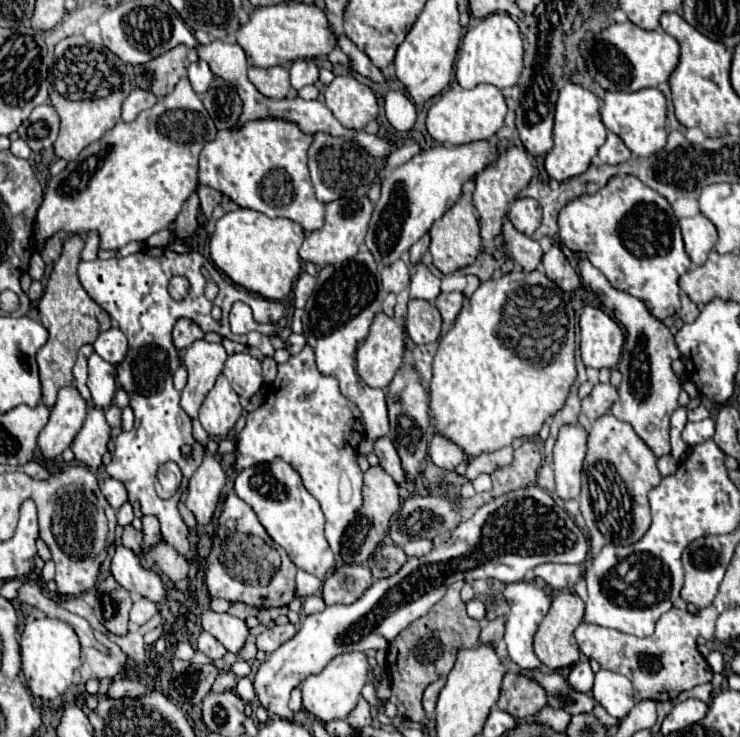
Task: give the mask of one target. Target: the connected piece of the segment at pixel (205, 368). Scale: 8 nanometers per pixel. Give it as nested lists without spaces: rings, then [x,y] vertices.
[[[200,339],[186,349],[184,365],[188,369],[188,383],[180,393],[180,405],[192,419],[198,417],[198,409],[206,393],[214,387],[216,377],[222,373],[224,361],[226,351],[220,343],[208,343]]]

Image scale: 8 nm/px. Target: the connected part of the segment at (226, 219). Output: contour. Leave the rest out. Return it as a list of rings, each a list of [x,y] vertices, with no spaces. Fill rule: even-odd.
[[[236,209],[216,221],[216,231],[210,237],[210,257],[212,257],[214,265],[220,271],[224,271],[236,285],[242,285],[244,289],[258,293],[266,299],[280,301],[280,299],[288,297],[294,281],[298,279],[298,275],[302,271],[302,263],[298,257],[298,249],[300,249],[302,241],[304,241],[304,229],[290,219],[280,219],[280,217],[270,219],[264,213],[258,213],[252,209]]]

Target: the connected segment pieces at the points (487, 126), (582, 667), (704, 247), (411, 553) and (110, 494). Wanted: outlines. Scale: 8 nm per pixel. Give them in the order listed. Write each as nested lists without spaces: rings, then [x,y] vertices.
[[[478,85],[474,89],[448,89],[442,97],[430,107],[426,117],[426,129],[432,139],[444,145],[462,145],[470,141],[482,141],[504,125],[506,101],[500,89],[494,85]]]
[[[578,661],[576,665],[572,665],[572,671],[568,675],[568,683],[576,689],[576,691],[590,691],[594,685],[594,673],[590,669],[588,661]]]
[[[696,215],[696,217],[680,219],[680,227],[688,257],[692,259],[694,265],[702,265],[718,239],[718,231],[714,223],[704,215]]]
[[[414,539],[409,541],[403,550],[407,557],[422,557],[432,549],[432,541],[429,539]]]
[[[106,479],[106,481],[104,481],[104,487],[102,487],[102,495],[110,501],[110,505],[112,505],[116,511],[128,501],[126,487],[124,487],[118,479]]]

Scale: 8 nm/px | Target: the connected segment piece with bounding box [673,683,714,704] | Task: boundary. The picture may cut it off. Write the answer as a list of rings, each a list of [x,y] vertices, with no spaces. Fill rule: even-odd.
[[[704,683],[704,685],[698,685],[694,687],[692,691],[684,691],[679,696],[678,699],[674,699],[673,703],[685,701],[688,697],[694,697],[694,699],[700,699],[700,701],[710,701],[712,699],[712,693],[714,693],[714,687],[712,683]]]

